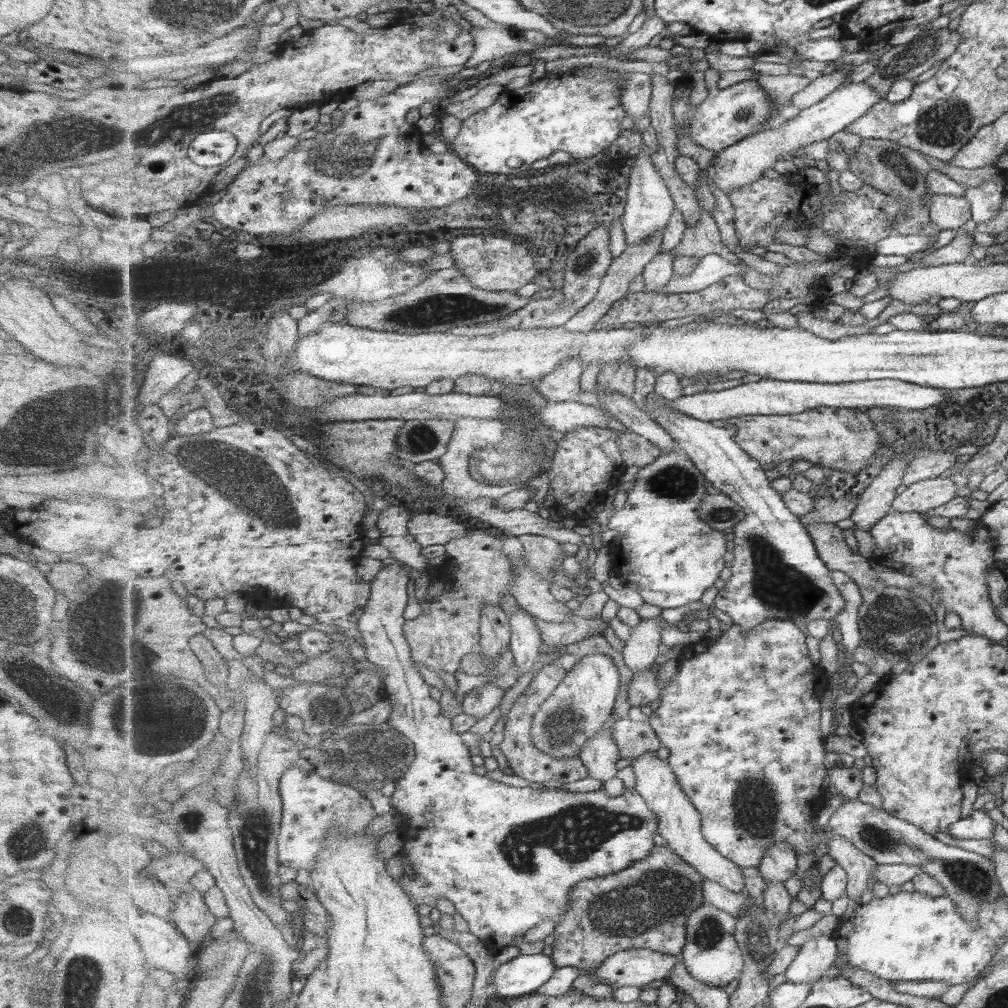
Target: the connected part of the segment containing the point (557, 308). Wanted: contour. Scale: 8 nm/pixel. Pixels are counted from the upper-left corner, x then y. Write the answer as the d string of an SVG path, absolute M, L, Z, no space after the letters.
M599 225L593 232L585 235L579 245L566 257L565 283L561 289L554 290L554 294L546 301L530 300L521 310L513 314L491 320L488 324L501 325L507 328L539 329L564 326L584 306L589 305L597 297L604 276L609 272L615 258L611 253L611 227Z

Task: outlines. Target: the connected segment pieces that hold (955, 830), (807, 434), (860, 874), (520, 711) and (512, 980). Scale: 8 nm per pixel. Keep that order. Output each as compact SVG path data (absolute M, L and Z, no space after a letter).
M981 808L949 826L948 831L953 837L961 839L991 839L995 836L995 820Z
M819 407L787 416L743 415L737 417L735 424L737 424L733 435L735 442L761 463L772 462L777 465L784 460L794 462L802 458L813 465L822 465L828 469L841 470L852 475L856 475L859 470L871 464L873 454L879 448L880 442L882 443L879 430L875 428L875 424L871 422L865 410Z
M831 835L827 843L828 854L848 872L848 898L860 902L861 894L869 890L867 880L878 862L841 835Z
M555 662L543 666L533 677L528 687L520 694L513 703L510 712L507 714L507 722L504 728L504 739L497 746L502 750L506 757L508 766L513 770L513 774L525 779L531 783L541 783L551 781L560 781L563 783L575 782L590 777L588 767L579 755L557 759L553 755L541 751L533 743L532 726L537 710L540 710L543 702L553 696L557 686L563 682L568 671Z
M522 954L500 965L492 977L498 997L523 997L535 995L547 984L557 968L545 954Z

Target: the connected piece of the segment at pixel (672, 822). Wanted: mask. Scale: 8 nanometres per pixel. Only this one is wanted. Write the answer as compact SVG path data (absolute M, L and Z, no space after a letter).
M651 752L635 758L630 763L636 775L636 789L648 802L651 810L659 817L659 834L667 840L667 848L672 848L685 861L700 870L706 880L719 882L731 892L737 894L745 889L747 878L743 875L741 867L729 858L722 855L706 838L702 831L702 816L697 807L691 802L683 786L679 784L673 768L669 765L668 759L661 759L653 756Z

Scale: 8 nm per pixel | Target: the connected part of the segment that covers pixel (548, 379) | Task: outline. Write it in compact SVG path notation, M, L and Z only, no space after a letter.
M581 355L565 359L557 369L539 380L539 391L545 398L555 402L578 400L581 392L581 374L585 372L585 361Z

